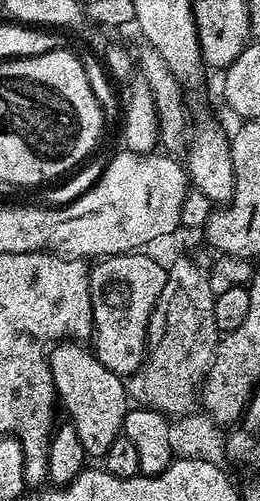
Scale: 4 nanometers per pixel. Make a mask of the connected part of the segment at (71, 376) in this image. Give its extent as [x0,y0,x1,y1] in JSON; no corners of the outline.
[48,341,128,457]

